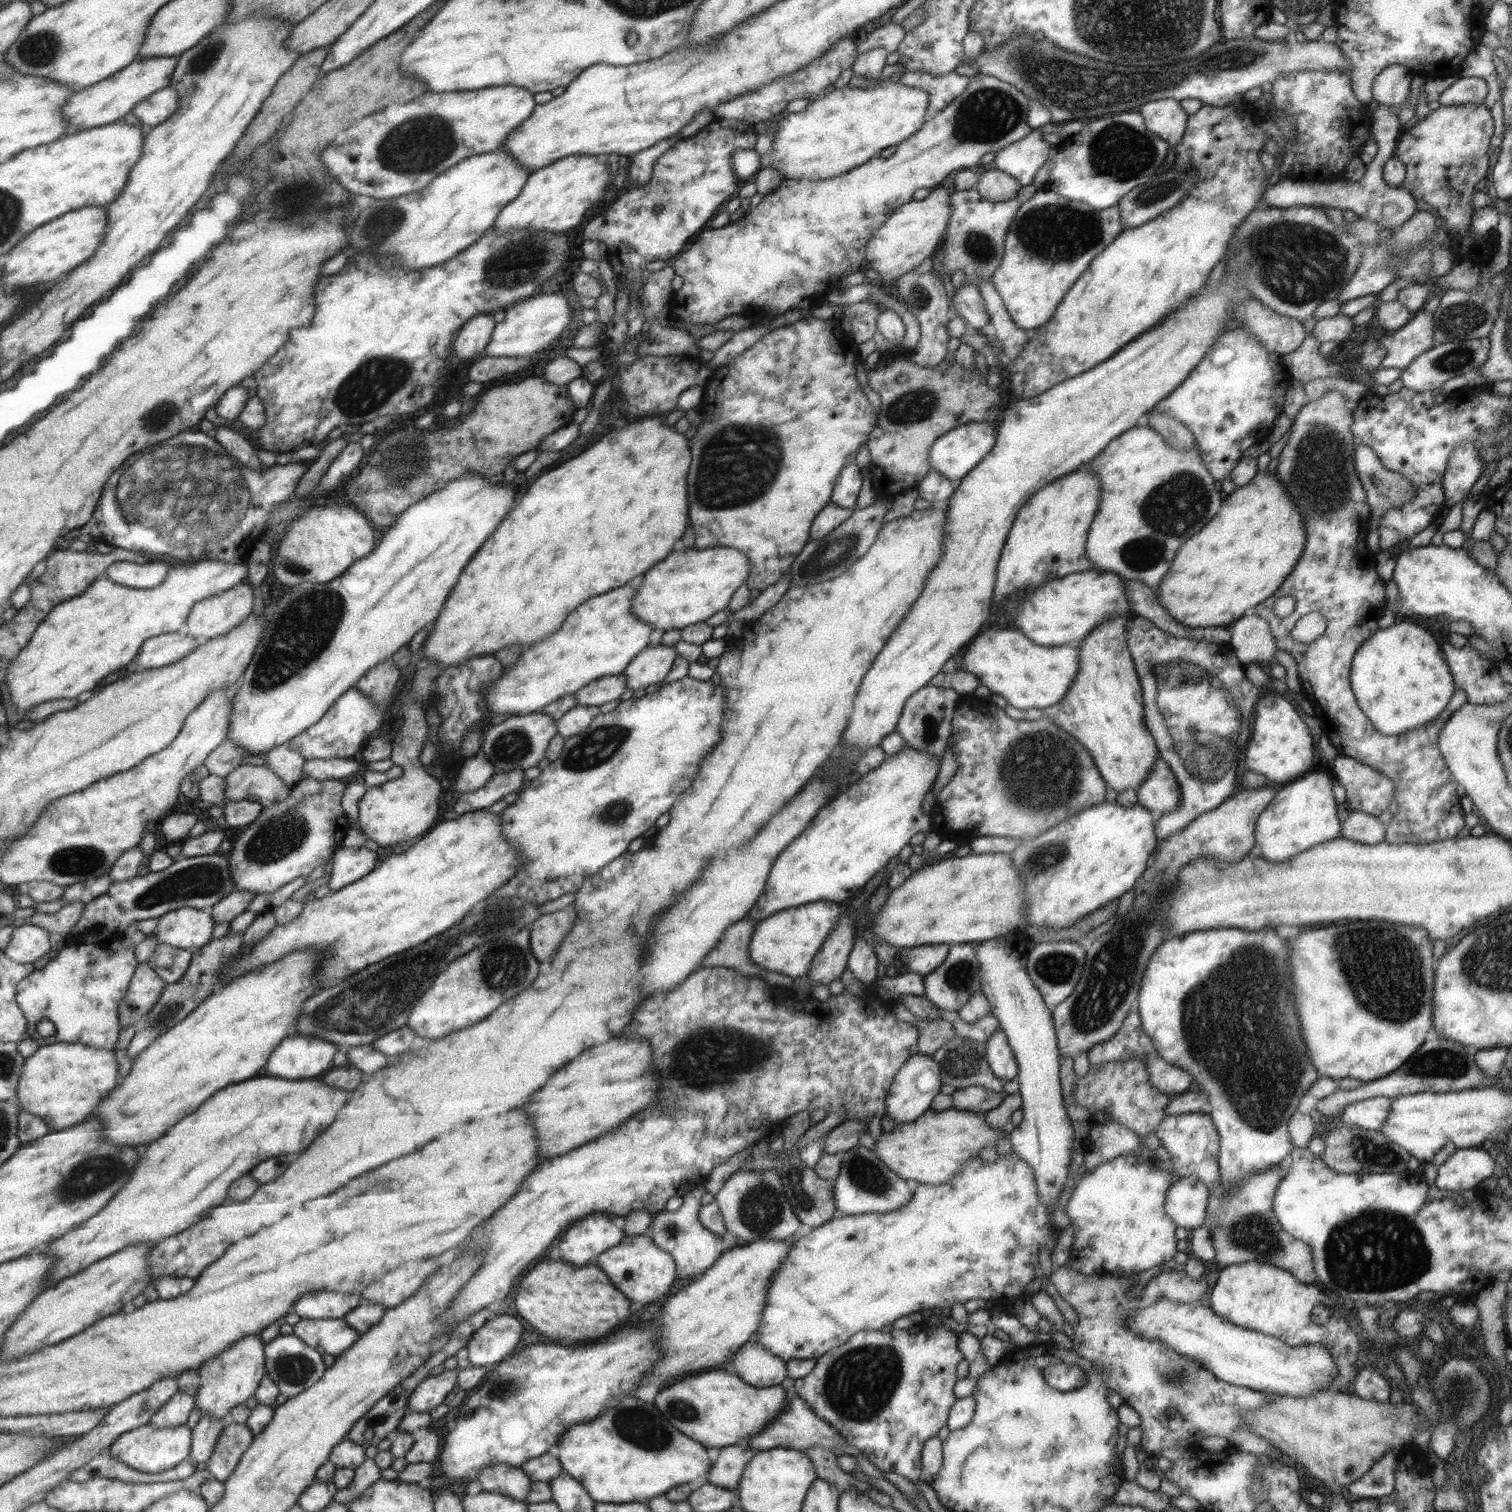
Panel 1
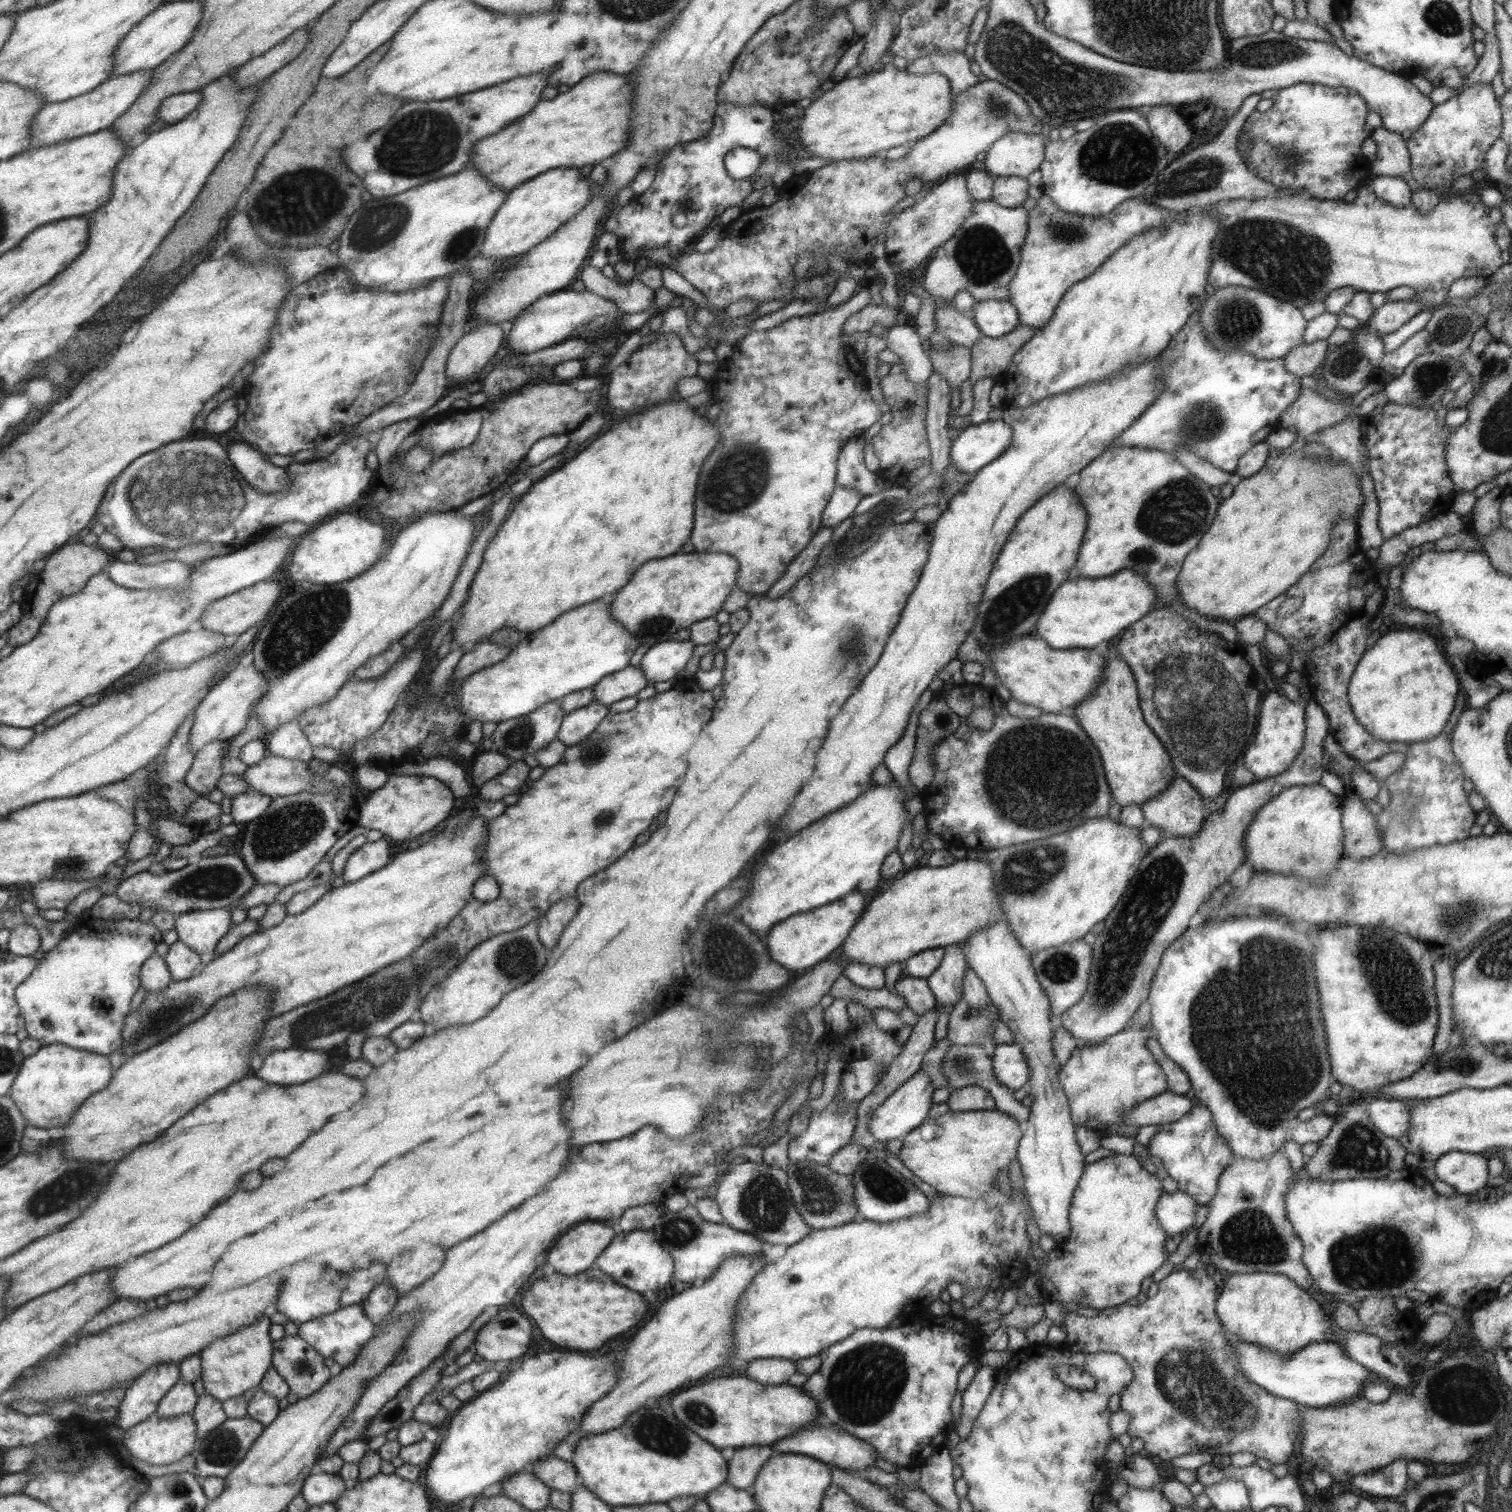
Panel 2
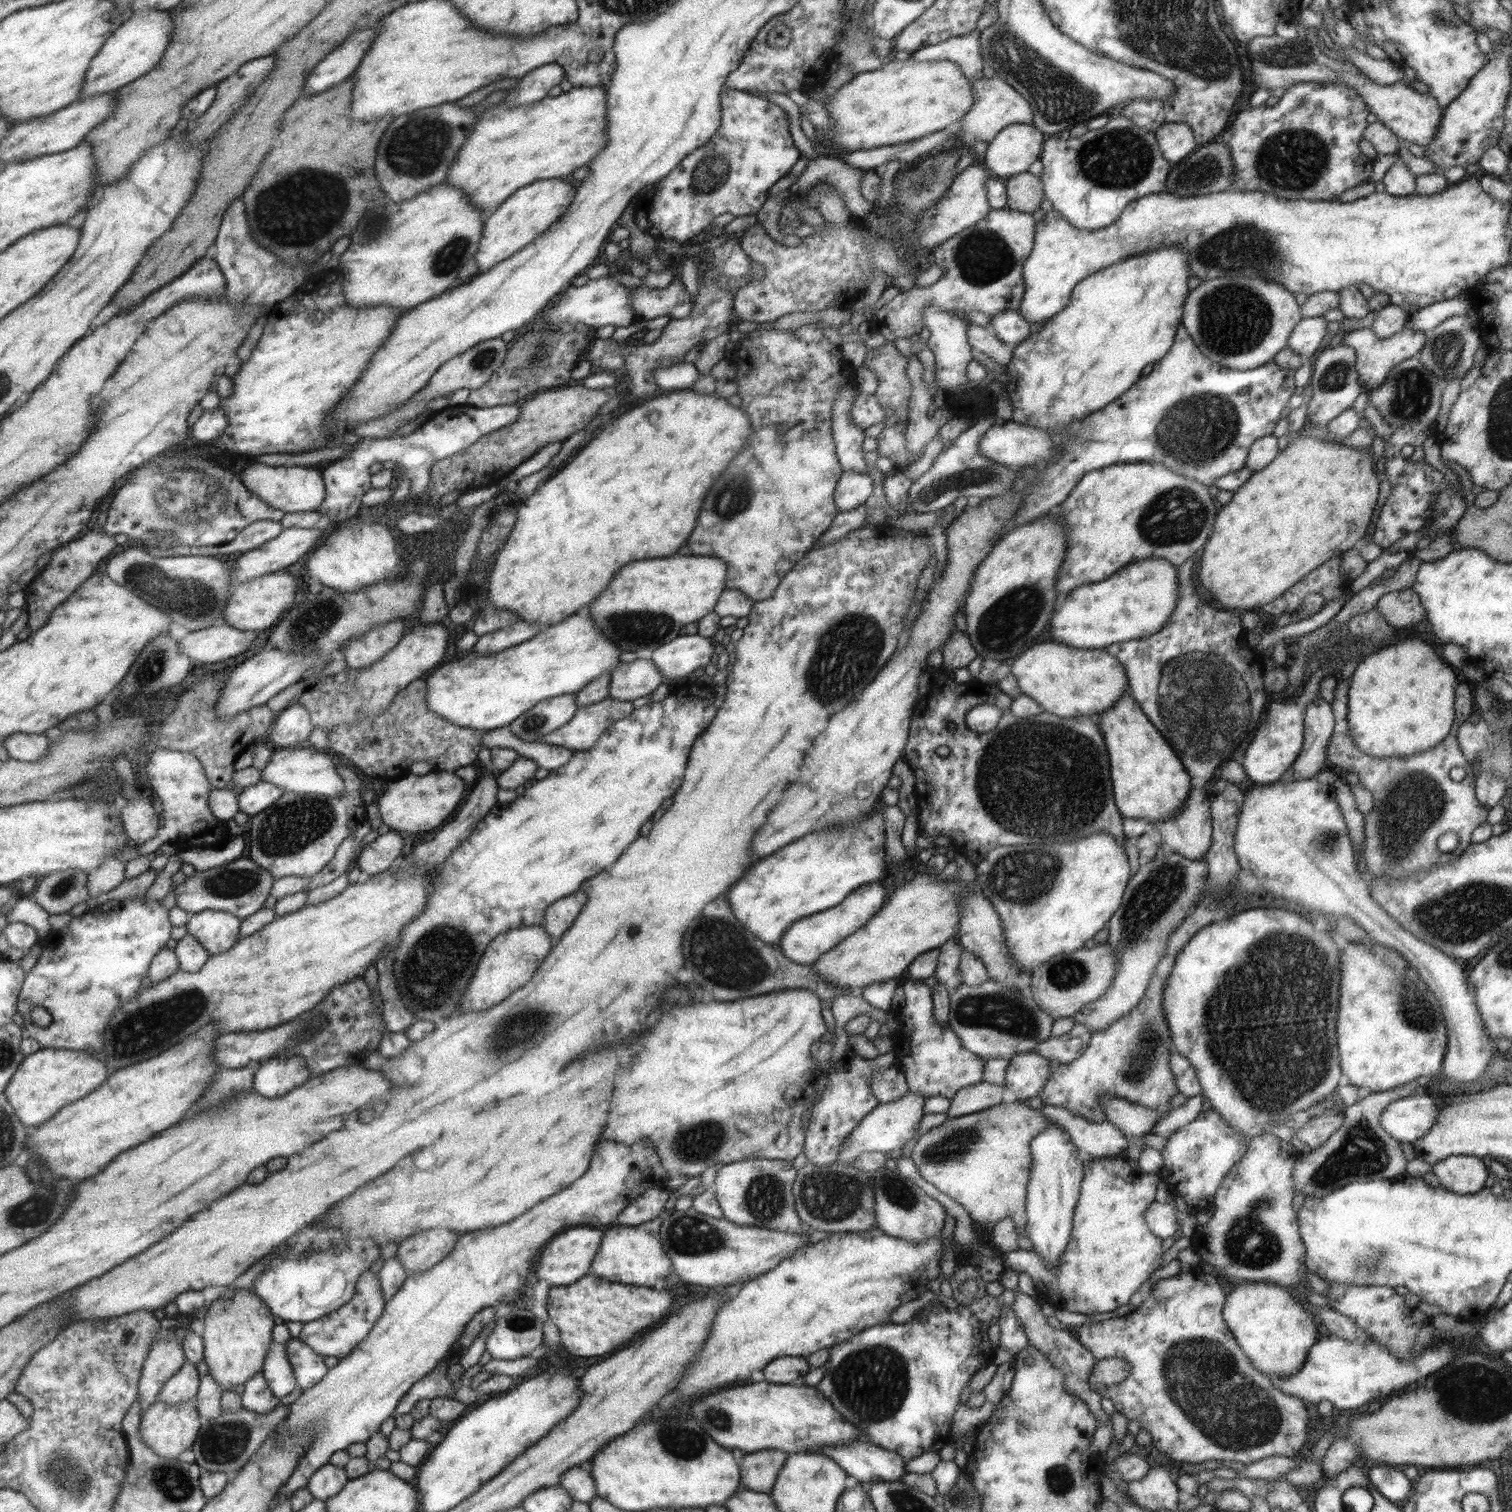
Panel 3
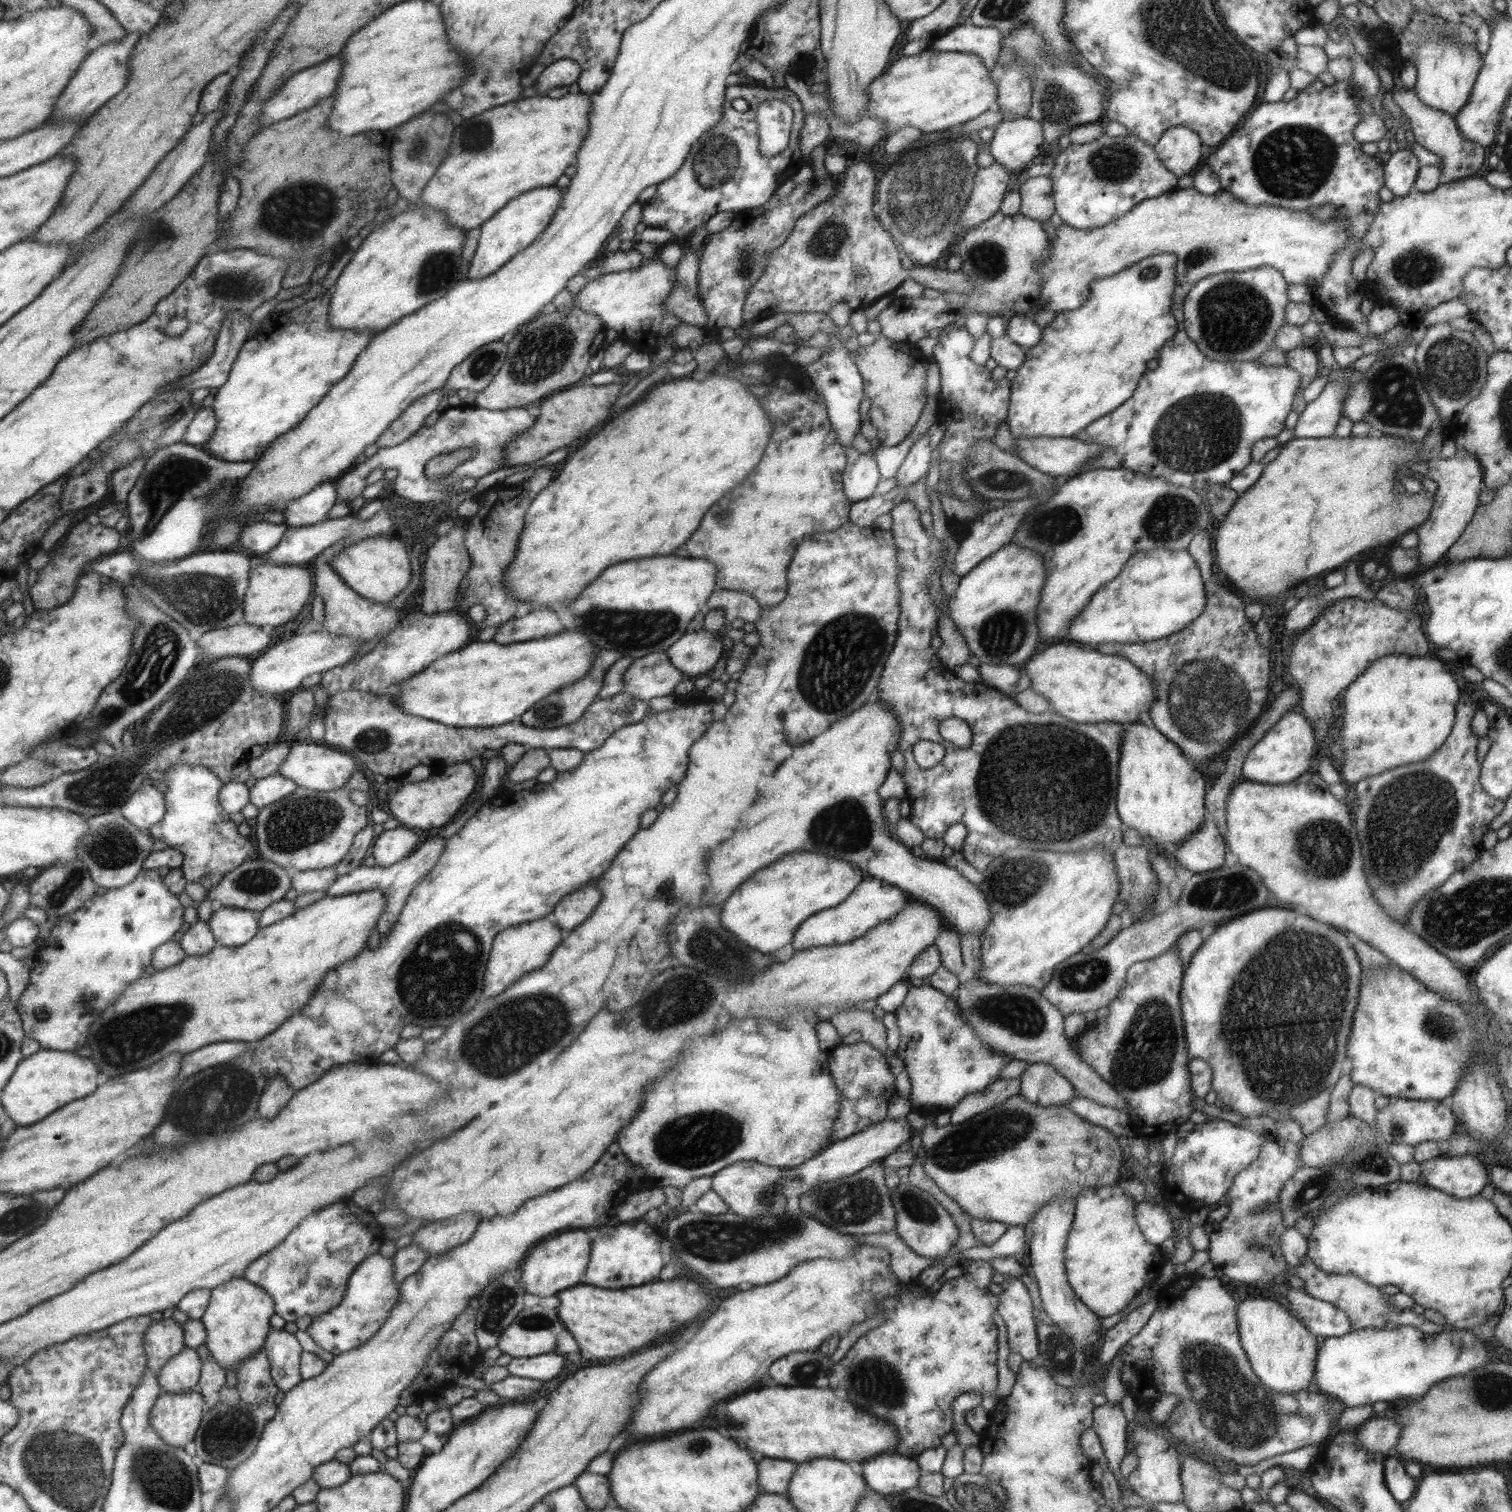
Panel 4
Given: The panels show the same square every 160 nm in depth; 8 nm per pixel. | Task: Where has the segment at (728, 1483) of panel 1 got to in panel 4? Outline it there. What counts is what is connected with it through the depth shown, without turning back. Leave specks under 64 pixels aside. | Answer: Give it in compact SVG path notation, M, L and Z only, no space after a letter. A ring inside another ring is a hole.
M763 1457L757 1461L757 1486L763 1493L783 1494L797 1463L781 1458Z

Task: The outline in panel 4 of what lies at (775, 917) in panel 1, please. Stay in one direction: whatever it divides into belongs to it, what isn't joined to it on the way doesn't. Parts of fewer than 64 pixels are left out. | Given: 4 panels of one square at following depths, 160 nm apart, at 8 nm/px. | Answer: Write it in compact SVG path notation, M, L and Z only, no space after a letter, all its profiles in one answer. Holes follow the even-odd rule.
M864 878L837 906L816 912L807 917L792 932L791 948L794 952L807 950L813 946L845 944L859 938L872 926L877 926L887 917L895 914L907 901L900 888L888 882Z

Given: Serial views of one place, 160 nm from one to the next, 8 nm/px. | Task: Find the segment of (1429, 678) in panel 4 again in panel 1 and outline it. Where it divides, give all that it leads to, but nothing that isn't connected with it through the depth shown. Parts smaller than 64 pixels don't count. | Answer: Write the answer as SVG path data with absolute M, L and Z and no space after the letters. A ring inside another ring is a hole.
M1411 622L1378 628L1356 648L1350 664L1350 685L1363 714L1384 735L1399 734L1433 720L1456 689L1435 638Z

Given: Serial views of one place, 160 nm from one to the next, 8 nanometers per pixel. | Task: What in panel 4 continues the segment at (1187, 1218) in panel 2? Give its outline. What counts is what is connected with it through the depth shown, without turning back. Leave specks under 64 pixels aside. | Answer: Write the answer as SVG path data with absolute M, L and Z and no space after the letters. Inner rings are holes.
M1136 1203L1134 1217L1145 1242L1159 1246L1165 1239L1174 1238L1171 1216L1157 1203Z

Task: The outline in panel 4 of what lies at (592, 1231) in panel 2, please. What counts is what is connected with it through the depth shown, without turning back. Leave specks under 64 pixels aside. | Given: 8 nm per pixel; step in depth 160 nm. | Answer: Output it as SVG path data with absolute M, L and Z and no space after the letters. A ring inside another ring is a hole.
M569 1230L550 1236L535 1245L535 1249L520 1266L519 1281L525 1293L537 1296L553 1296L557 1291L568 1289L579 1282L585 1282L585 1269L590 1255L589 1230Z

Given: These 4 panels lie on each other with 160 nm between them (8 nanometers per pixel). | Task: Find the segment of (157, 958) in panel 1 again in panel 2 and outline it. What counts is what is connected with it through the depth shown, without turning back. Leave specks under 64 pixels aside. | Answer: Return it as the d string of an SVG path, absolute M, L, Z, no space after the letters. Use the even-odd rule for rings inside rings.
M178 940L168 946L164 960L175 981L191 978L198 971L200 964L200 956Z

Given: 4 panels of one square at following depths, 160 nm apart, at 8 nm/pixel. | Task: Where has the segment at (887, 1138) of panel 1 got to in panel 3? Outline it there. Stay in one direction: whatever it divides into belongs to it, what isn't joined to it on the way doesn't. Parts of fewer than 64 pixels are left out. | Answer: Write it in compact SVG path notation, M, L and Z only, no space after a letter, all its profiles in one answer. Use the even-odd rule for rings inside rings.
M1009 1098L1004 1103L976 1113L960 1117L947 1117L939 1126L920 1134L909 1152L919 1176L963 1206L973 1221L993 1222L1010 1216L1017 1235L1024 1235L1026 1223L1025 1195L1028 1168L1030 1167L1029 1141L1051 1121L1038 1110L1025 1106L1021 1101Z

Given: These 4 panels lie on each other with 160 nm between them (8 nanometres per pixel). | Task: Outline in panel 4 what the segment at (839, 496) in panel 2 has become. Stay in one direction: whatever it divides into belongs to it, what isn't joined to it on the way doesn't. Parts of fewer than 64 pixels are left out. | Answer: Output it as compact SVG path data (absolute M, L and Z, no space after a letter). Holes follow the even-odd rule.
M853 447L845 448L846 465L841 475L843 495L851 502L861 501L874 495L875 487L880 482L874 450L868 454L859 454Z

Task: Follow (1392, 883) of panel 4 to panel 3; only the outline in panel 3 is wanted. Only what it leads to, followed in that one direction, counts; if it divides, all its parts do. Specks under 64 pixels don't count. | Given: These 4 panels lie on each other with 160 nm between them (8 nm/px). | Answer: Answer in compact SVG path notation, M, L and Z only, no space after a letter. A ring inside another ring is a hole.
M1337 680L1333 700L1329 704L1334 714L1334 727L1326 754L1331 764L1341 767L1341 774L1346 770L1354 772L1363 788L1373 796L1373 808L1364 814L1364 850L1361 858L1364 873L1368 873L1371 879L1387 877L1403 880L1418 870L1447 862L1461 854L1471 842L1469 837L1473 828L1487 821L1490 808L1475 798L1473 768L1471 762L1463 757L1456 741L1459 725L1474 712L1472 692L1463 684L1455 687L1455 718L1448 735L1441 742L1413 756L1375 758L1363 754L1349 734L1347 691L1347 681ZM1459 766L1464 769L1465 776L1455 782L1448 774L1451 768ZM1444 832L1455 832L1458 838L1457 845L1450 852L1441 852L1435 845L1437 837Z

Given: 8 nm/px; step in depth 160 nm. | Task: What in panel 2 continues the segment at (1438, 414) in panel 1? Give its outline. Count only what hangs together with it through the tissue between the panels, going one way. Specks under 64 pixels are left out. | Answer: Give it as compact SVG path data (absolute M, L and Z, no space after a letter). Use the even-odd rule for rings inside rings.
M1387 401L1360 416L1359 430L1368 455L1368 475L1374 484L1374 494L1378 503L1377 524L1384 540L1393 538L1406 528L1417 526L1437 515L1447 514L1451 508L1455 491L1446 470L1444 458L1446 438L1452 433L1448 426L1441 426L1431 407L1396 405Z

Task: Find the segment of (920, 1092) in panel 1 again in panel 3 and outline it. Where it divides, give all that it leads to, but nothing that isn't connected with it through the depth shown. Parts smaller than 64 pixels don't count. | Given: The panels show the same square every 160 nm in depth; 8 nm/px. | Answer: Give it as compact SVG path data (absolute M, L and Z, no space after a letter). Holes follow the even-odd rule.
M908 1091L895 1102L879 1103L857 1123L851 1134L841 1143L838 1162L850 1164L861 1151L884 1153L897 1148L901 1149L908 1140L916 1138L919 1134L919 1122L924 1115L923 1102L924 1098L921 1094Z

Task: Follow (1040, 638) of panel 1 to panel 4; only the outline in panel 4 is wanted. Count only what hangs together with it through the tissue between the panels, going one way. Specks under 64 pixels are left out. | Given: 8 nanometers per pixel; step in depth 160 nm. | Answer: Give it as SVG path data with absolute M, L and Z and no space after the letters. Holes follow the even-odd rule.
M1187 549L1139 551L1125 561L1113 580L1092 594L1091 602L1085 604L1083 610L1066 627L1067 638L1089 644L1147 642L1181 630L1181 627L1187 626L1191 620L1195 620L1201 614L1204 604L1205 597L1199 569L1191 555L1187 553Z

